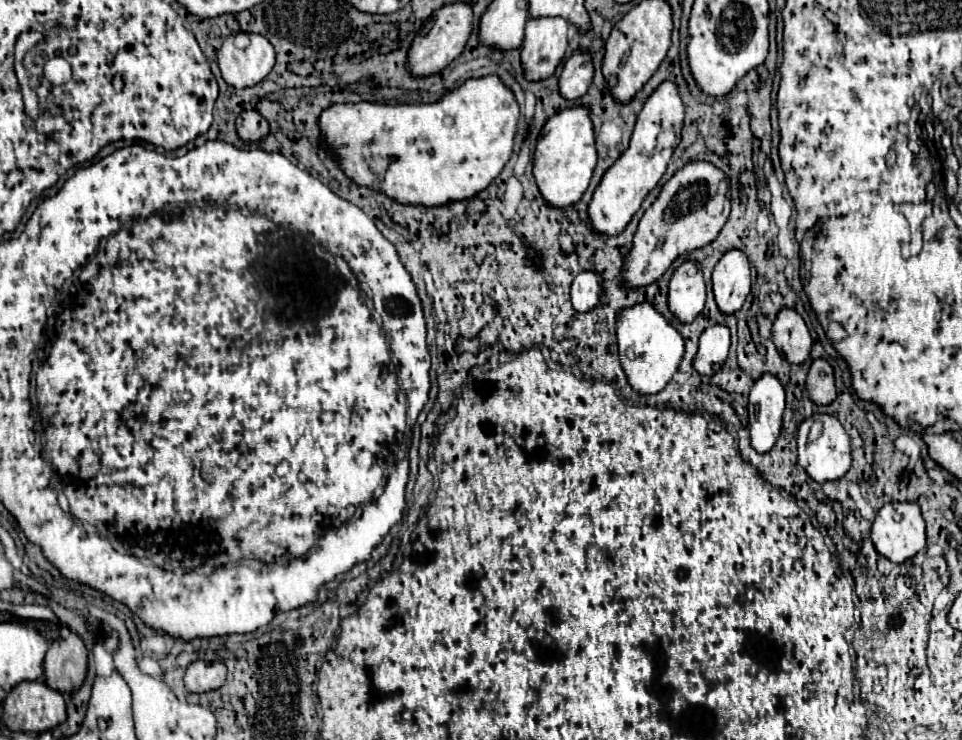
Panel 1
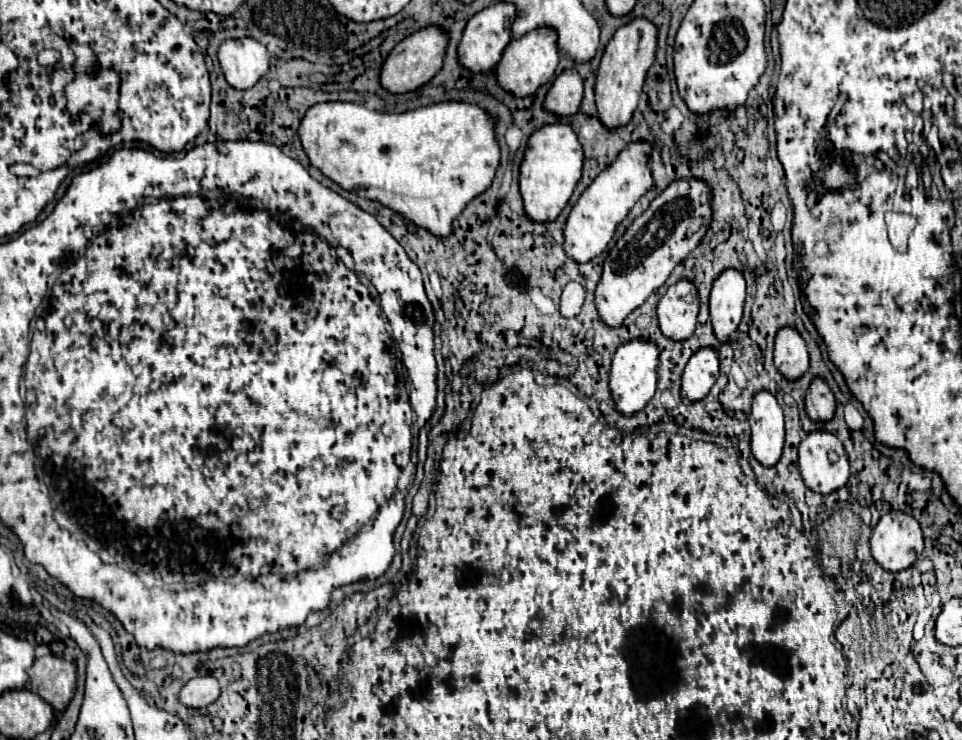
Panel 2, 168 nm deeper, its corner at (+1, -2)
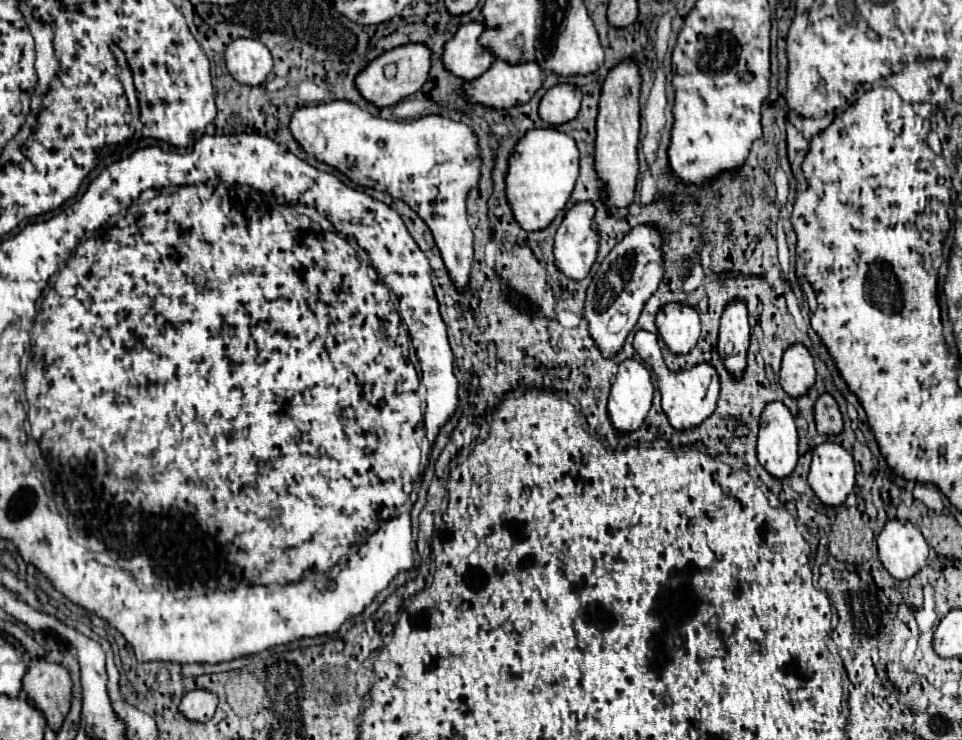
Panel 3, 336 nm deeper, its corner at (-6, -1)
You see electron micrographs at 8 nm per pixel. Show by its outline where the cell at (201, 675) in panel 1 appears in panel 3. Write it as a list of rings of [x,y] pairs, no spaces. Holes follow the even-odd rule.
[[[192,690],[186,692],[186,696],[180,702],[180,712],[194,720],[194,722],[206,722],[214,716],[214,710],[218,706],[218,696],[210,690]]]

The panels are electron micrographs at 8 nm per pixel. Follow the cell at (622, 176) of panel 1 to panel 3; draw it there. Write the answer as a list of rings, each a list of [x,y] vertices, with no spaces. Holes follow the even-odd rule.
[[[590,200],[578,202],[572,210],[566,212],[558,232],[556,232],[556,242],[554,242],[554,256],[556,256],[556,266],[574,280],[582,280],[588,276],[592,264],[596,262],[598,248],[600,248],[600,232],[594,228],[594,218],[596,218],[596,208]]]

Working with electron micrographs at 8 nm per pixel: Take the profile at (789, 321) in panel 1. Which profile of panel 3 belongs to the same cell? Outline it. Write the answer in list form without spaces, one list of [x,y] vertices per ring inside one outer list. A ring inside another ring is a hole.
[[[792,344],[782,356],[780,384],[792,396],[798,398],[814,386],[816,370],[814,358],[804,344]]]

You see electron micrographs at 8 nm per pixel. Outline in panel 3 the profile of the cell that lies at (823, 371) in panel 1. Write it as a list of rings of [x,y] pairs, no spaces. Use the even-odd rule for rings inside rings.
[[[828,392],[818,396],[814,412],[816,412],[816,428],[820,434],[840,434],[842,432],[840,408]]]

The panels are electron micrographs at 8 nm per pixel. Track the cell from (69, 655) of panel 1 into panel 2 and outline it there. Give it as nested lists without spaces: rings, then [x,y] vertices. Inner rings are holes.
[[[43,655],[35,659],[27,675],[35,695],[47,701],[55,711],[65,711],[77,683],[77,671],[73,663],[57,655]]]

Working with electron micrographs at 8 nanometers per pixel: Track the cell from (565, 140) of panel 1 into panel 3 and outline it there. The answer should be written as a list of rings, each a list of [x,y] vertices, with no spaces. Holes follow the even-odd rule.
[[[556,128],[530,130],[516,144],[506,176],[506,194],[512,212],[524,230],[544,230],[564,210],[578,178],[578,160],[580,152],[576,142]]]

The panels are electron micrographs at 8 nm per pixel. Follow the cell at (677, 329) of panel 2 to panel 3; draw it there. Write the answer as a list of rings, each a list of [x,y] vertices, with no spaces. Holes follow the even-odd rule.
[[[680,302],[666,304],[656,318],[656,326],[666,346],[674,354],[688,354],[700,338],[700,316],[696,308]]]

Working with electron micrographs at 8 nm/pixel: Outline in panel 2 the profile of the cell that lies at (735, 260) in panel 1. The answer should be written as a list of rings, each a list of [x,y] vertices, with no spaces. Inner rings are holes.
[[[723,271],[711,289],[711,323],[713,333],[721,343],[733,341],[741,323],[745,303],[745,279],[739,271]]]

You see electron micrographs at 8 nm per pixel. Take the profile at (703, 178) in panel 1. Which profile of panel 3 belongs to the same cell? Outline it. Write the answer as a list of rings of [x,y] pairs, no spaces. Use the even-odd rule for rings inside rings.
[[[654,224],[634,226],[610,250],[610,254],[604,258],[598,272],[594,274],[588,286],[584,314],[590,324],[590,334],[604,356],[614,356],[622,348],[628,332],[636,326],[646,300],[658,290],[664,278],[662,242],[664,234],[658,226]]]

